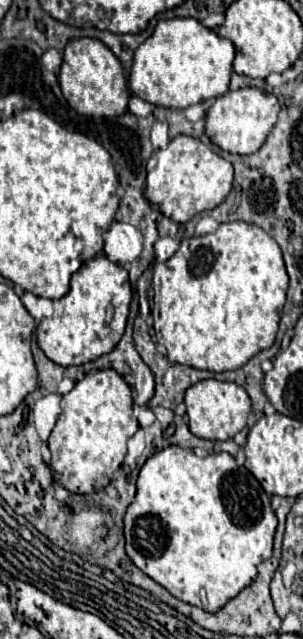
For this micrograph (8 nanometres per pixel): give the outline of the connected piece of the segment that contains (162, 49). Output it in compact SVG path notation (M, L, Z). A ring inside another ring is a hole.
M162 19L156 23L154 33L134 51L130 91L156 107L184 109L228 91L232 59L232 41L218 37L218 33L204 27L198 19Z

